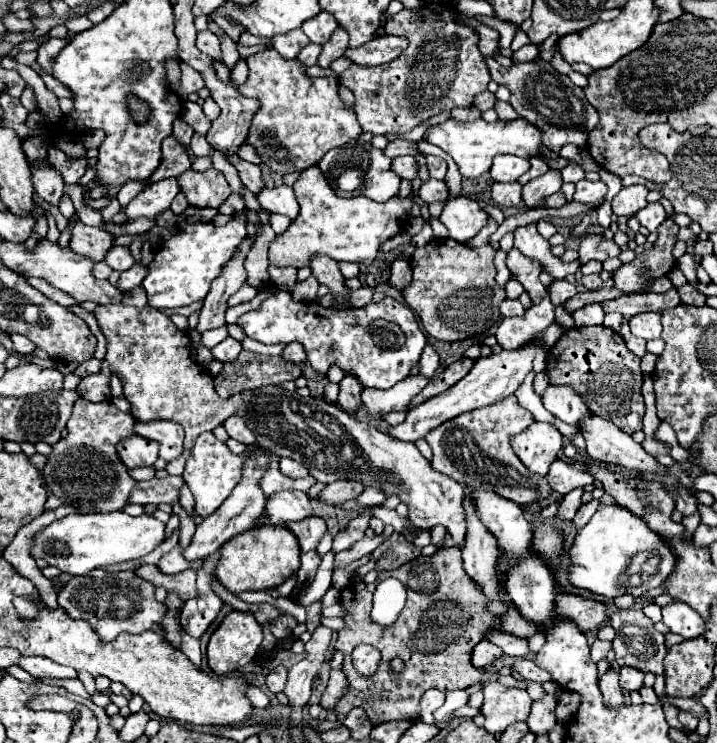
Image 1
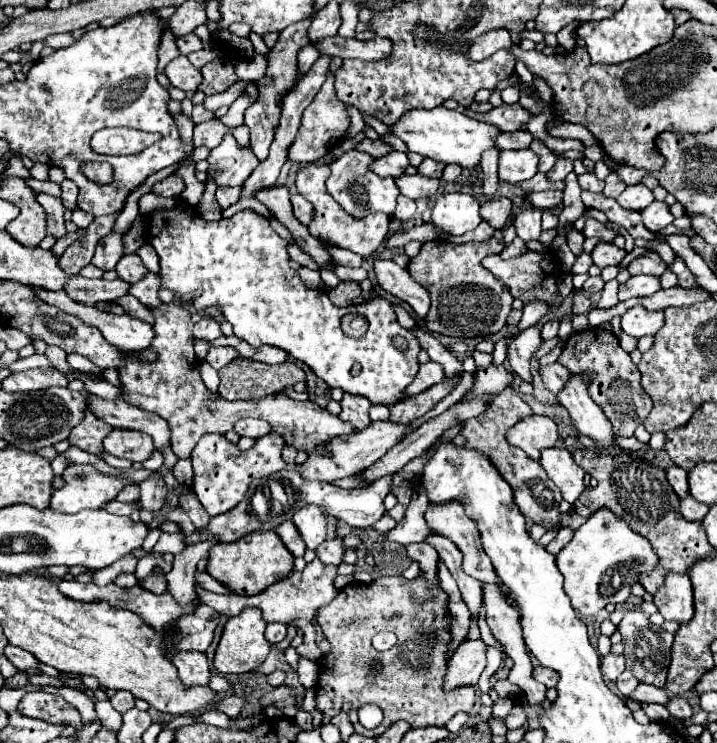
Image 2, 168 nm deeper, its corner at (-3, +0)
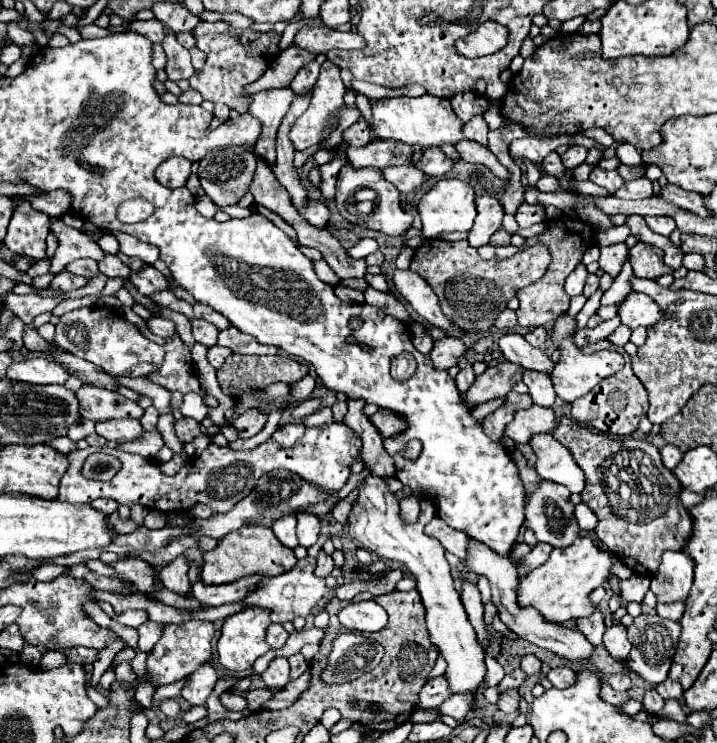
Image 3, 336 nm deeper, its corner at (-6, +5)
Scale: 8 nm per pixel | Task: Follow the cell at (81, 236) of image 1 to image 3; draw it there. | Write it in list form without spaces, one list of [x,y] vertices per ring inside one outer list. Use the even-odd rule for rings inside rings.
[[[105,254],[105,258],[99,262],[99,270],[105,274],[105,276],[109,276],[109,278],[113,278],[113,276],[123,276],[123,278],[127,278],[129,276],[129,272],[131,272],[131,268],[127,266],[127,264],[123,264],[117,256],[113,256],[113,254]]]

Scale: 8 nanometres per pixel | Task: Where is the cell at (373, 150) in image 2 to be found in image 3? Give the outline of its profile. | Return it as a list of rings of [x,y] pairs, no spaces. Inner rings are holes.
[[[359,118],[351,128],[347,128],[343,132],[343,138],[349,142],[349,146],[355,146],[355,148],[363,148],[369,142],[373,142],[371,132],[369,132],[369,124],[365,122],[365,118]]]

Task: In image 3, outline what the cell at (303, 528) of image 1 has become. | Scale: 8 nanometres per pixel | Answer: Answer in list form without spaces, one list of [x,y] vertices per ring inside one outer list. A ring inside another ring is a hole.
[[[283,516],[271,528],[273,528],[275,536],[281,540],[281,544],[285,544],[287,548],[295,548],[299,544],[297,534],[295,534],[295,526],[297,526],[295,516]]]

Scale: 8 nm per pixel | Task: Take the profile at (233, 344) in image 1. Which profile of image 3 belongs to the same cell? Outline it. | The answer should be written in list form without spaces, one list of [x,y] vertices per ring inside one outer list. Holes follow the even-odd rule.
[[[213,346],[213,348],[209,348],[209,352],[207,352],[207,360],[209,360],[209,364],[217,370],[223,362],[225,362],[225,358],[227,356],[231,356],[233,352],[229,350],[229,348],[221,348],[221,346]]]

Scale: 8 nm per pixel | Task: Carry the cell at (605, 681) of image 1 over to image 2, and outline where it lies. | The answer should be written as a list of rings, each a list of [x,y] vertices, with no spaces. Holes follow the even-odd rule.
[[[608,653],[606,657],[602,657],[602,673],[608,681],[616,681],[616,677],[624,671],[624,655],[616,655],[616,653]]]

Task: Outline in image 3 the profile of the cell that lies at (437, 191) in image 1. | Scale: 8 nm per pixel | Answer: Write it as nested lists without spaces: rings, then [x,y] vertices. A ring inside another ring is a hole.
[[[411,164],[409,166],[389,166],[389,168],[385,168],[383,176],[389,182],[393,182],[399,192],[403,192],[407,196],[413,196],[415,190],[425,182],[425,174]]]

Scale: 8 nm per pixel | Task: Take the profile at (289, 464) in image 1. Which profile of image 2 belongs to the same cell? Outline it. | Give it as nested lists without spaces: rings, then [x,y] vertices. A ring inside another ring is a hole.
[[[282,447],[282,459],[290,465],[300,465],[306,461],[306,457],[308,457],[306,451],[298,451],[296,447]]]

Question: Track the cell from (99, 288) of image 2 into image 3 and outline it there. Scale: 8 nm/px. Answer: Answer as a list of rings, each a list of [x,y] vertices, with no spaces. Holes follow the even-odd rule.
[[[63,270],[61,274],[57,274],[57,276],[53,278],[53,282],[51,282],[49,288],[53,288],[53,290],[63,290],[63,292],[71,292],[71,290],[83,288],[87,282],[89,282],[89,280],[83,278],[83,276],[77,276],[77,274],[71,274],[71,272]]]

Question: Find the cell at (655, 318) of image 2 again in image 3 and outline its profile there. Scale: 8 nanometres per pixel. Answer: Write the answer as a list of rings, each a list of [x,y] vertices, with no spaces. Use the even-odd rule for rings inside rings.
[[[631,292],[627,296],[627,300],[623,302],[619,316],[621,316],[621,322],[625,326],[629,326],[631,330],[637,328],[637,326],[649,328],[649,326],[659,322],[659,318],[663,316],[663,310],[657,306],[657,302],[651,296]]]

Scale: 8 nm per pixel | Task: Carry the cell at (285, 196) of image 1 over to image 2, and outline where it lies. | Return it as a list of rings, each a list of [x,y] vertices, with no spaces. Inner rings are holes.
[[[292,193],[292,205],[294,205],[294,215],[300,219],[302,225],[310,225],[314,219],[314,207],[308,203],[300,193]]]

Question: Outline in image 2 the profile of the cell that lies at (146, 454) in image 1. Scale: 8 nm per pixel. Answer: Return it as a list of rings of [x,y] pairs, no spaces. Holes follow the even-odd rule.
[[[112,429],[110,435],[106,435],[106,439],[104,439],[104,451],[114,457],[142,463],[144,459],[148,459],[152,455],[154,443],[152,443],[150,435],[142,435],[140,431]]]

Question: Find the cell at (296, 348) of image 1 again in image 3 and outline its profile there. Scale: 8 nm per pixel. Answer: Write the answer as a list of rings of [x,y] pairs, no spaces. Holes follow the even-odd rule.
[[[229,326],[227,330],[221,330],[217,344],[231,348],[235,354],[267,356],[267,354],[277,354],[277,352],[279,352],[277,346],[265,346],[265,344],[257,342],[255,338],[251,338],[249,334],[243,334],[243,332],[237,330],[235,326]]]

